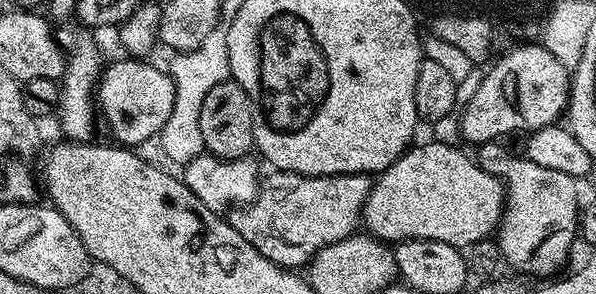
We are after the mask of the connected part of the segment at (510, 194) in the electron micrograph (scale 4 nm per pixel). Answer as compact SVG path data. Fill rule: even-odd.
M525 158L514 160L506 168L504 175L504 203L502 205L502 218L496 229L496 239L500 250L504 254L507 265L515 273L546 278L565 262L574 248L574 240L578 235L578 213L580 199L575 177L566 176L560 170L548 170L548 166L536 166L536 162Z

